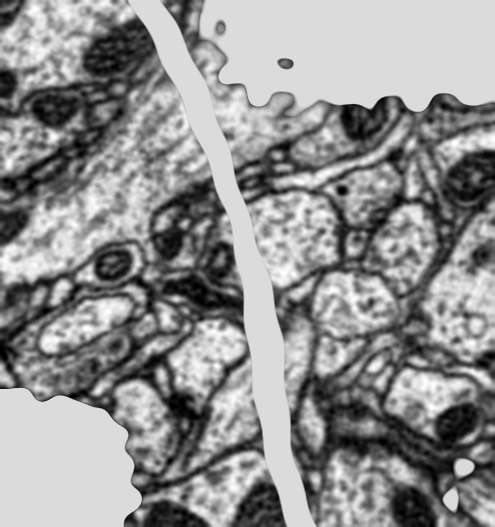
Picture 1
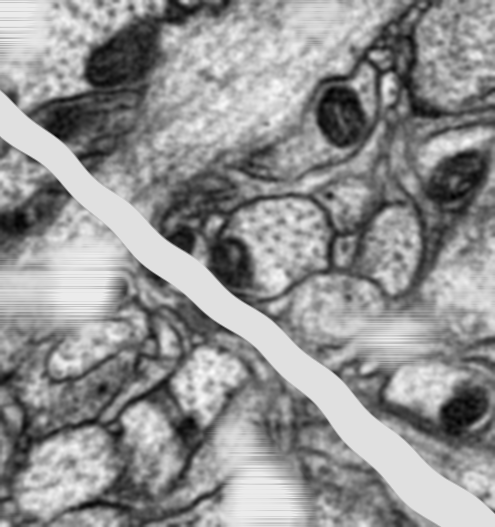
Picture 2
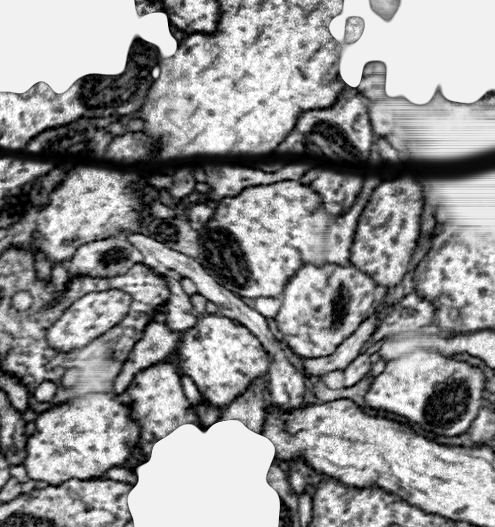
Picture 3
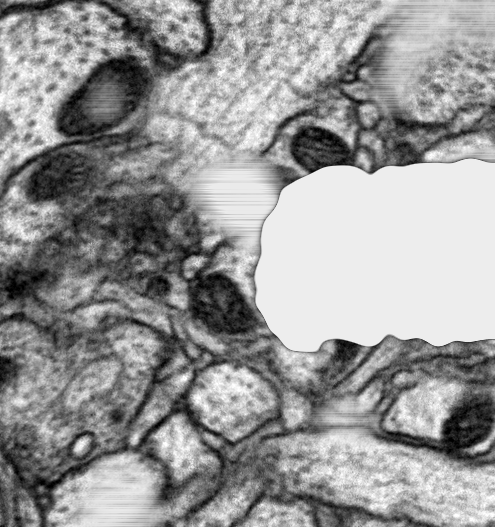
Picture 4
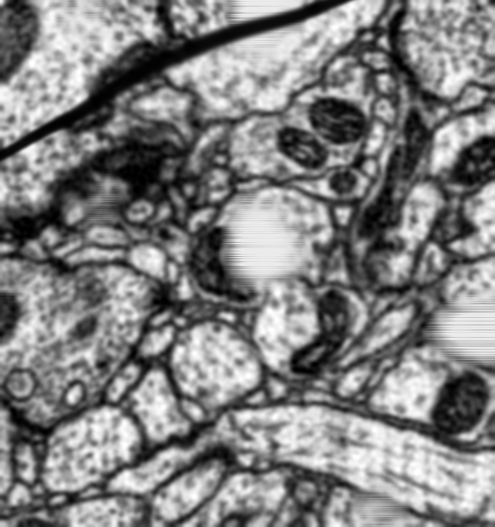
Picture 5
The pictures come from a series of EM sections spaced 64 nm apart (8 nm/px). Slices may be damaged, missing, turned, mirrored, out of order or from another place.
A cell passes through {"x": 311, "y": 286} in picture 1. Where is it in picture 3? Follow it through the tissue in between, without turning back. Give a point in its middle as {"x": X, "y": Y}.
{"x": 268, "y": 307}

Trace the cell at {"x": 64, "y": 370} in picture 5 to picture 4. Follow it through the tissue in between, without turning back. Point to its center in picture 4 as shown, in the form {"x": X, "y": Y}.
{"x": 20, "y": 377}

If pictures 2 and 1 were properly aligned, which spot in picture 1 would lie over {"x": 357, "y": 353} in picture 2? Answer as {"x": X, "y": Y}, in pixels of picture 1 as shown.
{"x": 364, "y": 351}

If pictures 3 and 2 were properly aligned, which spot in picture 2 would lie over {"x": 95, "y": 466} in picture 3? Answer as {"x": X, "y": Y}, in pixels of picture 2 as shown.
{"x": 86, "y": 494}

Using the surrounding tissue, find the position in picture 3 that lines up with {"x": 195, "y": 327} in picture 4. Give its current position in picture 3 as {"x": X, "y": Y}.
{"x": 202, "y": 276}

